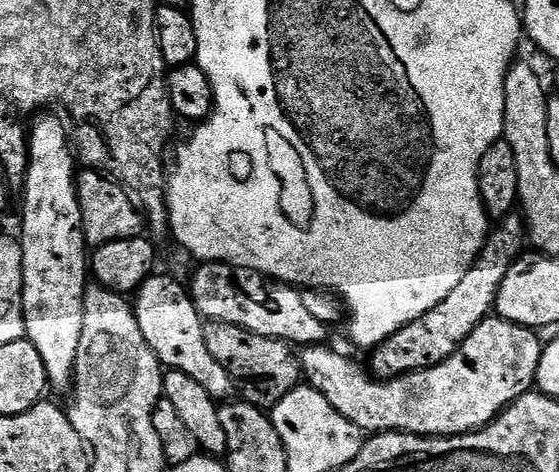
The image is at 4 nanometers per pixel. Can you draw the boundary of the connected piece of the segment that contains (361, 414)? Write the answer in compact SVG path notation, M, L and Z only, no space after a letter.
M490 315L479 323L479 327L475 327L475 331L471 331L471 335L465 337L463 344L443 363L388 379L374 379L366 370L365 374L351 358L328 349L330 346L325 343L304 346L299 360L302 378L319 391L323 399L327 399L327 403L343 415L343 419L355 423L355 427L366 434L414 433L417 437L460 437L463 433L485 428L517 398L534 388L543 352L543 341L537 337L540 336L534 330Z

